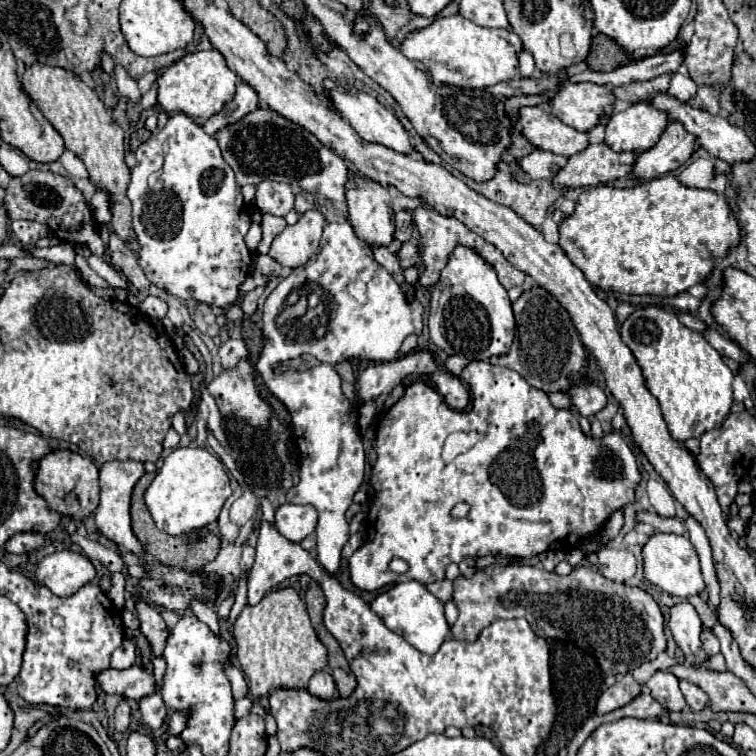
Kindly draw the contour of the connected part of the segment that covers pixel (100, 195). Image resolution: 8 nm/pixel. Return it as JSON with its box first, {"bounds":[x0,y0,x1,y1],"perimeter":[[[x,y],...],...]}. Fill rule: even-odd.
{"bounds":[90,189,112,223],"perimeter":[[[96,189],[94,197],[90,201],[90,209],[92,209],[92,213],[94,213],[94,217],[96,217],[98,223],[108,223],[110,217],[112,217],[110,215],[110,199],[108,199],[108,193]]]}

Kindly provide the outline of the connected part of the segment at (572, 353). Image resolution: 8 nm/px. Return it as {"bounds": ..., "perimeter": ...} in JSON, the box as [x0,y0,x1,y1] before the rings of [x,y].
{"bounds":[490,287,586,393],"perimeter":[[[532,287],[530,291],[522,293],[512,307],[516,317],[514,343],[506,355],[490,357],[490,363],[514,369],[532,387],[542,389],[546,393],[570,389],[572,383],[568,383],[568,375],[572,371],[586,369],[586,351],[566,309],[542,287]]]}

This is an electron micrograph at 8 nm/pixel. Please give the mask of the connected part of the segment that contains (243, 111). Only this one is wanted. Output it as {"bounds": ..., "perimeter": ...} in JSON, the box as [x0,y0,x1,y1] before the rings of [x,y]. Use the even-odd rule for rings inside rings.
{"bounds":[202,81,260,137],"perimeter":[[[240,81],[236,85],[236,95],[234,95],[232,103],[228,103],[228,107],[224,107],[224,111],[220,115],[214,115],[212,119],[208,119],[202,125],[202,129],[214,137],[214,135],[218,135],[218,131],[222,131],[224,127],[228,127],[232,123],[238,123],[242,117],[256,111],[258,107],[260,107],[260,103],[258,103],[256,91],[252,91],[252,87],[248,87],[246,83]]]}

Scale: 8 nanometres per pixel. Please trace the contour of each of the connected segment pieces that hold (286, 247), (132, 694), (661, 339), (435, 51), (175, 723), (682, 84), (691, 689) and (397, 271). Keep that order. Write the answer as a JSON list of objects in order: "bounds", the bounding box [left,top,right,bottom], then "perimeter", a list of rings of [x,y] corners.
[{"bounds":[268,209,326,269],"perimeter":[[[316,209],[306,211],[294,227],[288,225],[274,239],[268,255],[284,267],[294,269],[294,267],[304,265],[318,251],[318,241],[322,237],[324,223],[326,219],[320,211]]]},{"bounds":[96,665,156,701],"perimeter":[[[132,665],[130,669],[124,669],[124,671],[108,669],[108,671],[104,671],[104,675],[98,675],[96,681],[100,683],[104,693],[124,695],[124,697],[134,699],[134,701],[140,701],[142,697],[156,693],[154,675],[144,671],[138,665]]]},{"bounds":[620,307,734,443],"perimeter":[[[638,307],[620,327],[622,341],[630,347],[630,351],[636,357],[636,363],[642,369],[642,377],[646,381],[648,391],[658,399],[664,421],[668,425],[668,431],[672,439],[684,443],[686,439],[700,439],[706,431],[712,431],[718,427],[730,413],[732,407],[732,379],[734,373],[724,363],[722,355],[706,341],[702,333],[696,333],[688,329],[674,311],[666,311],[662,307]]]},{"bounds":[402,15,522,89],"perimeter":[[[454,15],[440,17],[430,27],[406,37],[402,53],[412,61],[424,63],[432,73],[434,83],[462,89],[484,89],[518,77],[518,55],[522,53],[522,43],[510,29],[484,29],[462,15]]]},{"bounds":[168,709,190,731],"perimeter":[[[184,709],[180,713],[174,713],[168,721],[168,731],[182,731],[188,723],[188,717],[190,717],[190,709]]]},{"bounds":[666,71,696,101],"perimeter":[[[676,71],[672,75],[672,81],[670,81],[670,87],[666,93],[678,101],[688,101],[696,93],[696,83],[688,75]]]},{"bounds":[680,681,708,711],"perimeter":[[[680,681],[680,689],[682,689],[682,693],[686,697],[686,703],[688,703],[688,707],[692,711],[702,711],[706,707],[708,695],[700,687],[696,687],[696,685],[688,683],[688,681]]]},{"bounds":[374,247,404,283],"perimeter":[[[374,247],[374,259],[394,277],[396,283],[404,283],[404,273],[402,273],[402,267],[400,267],[400,261],[396,255],[392,255],[386,247]]]}]

